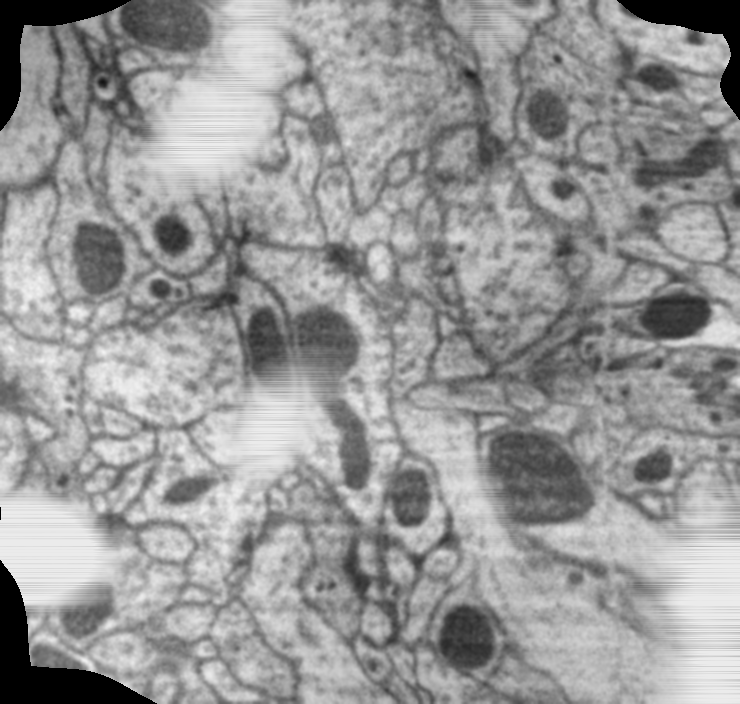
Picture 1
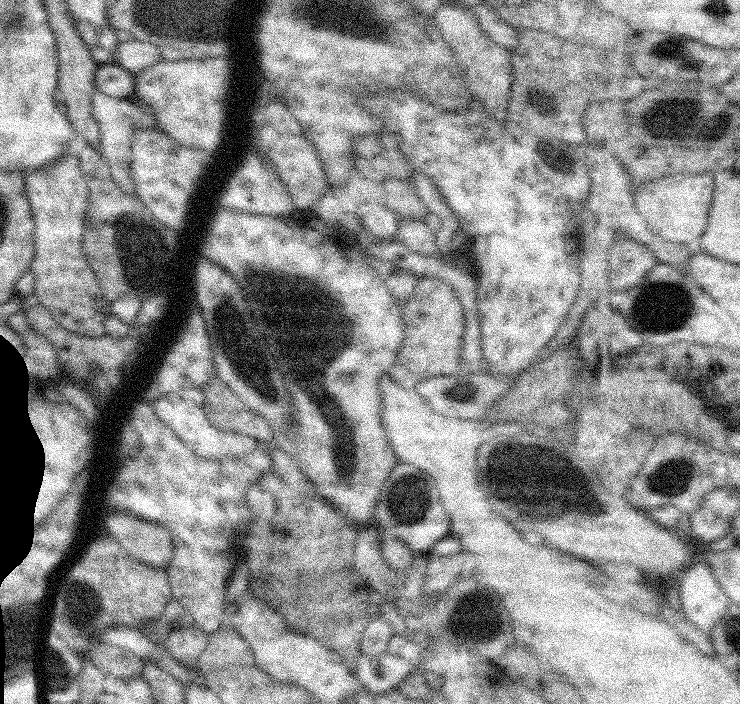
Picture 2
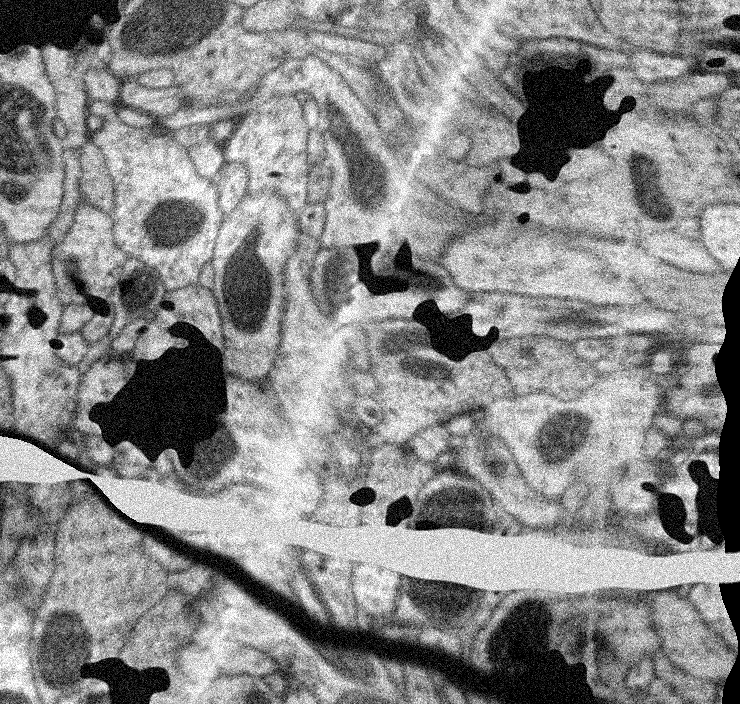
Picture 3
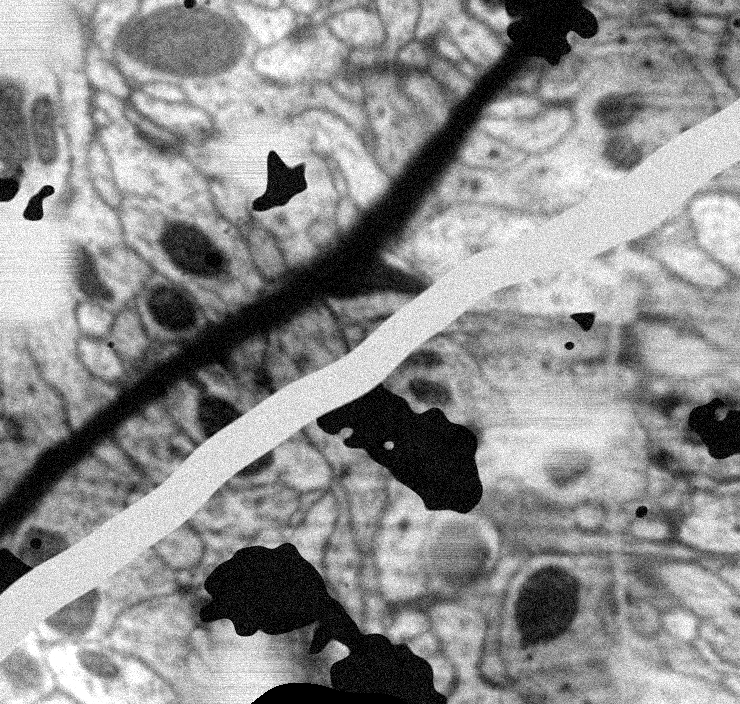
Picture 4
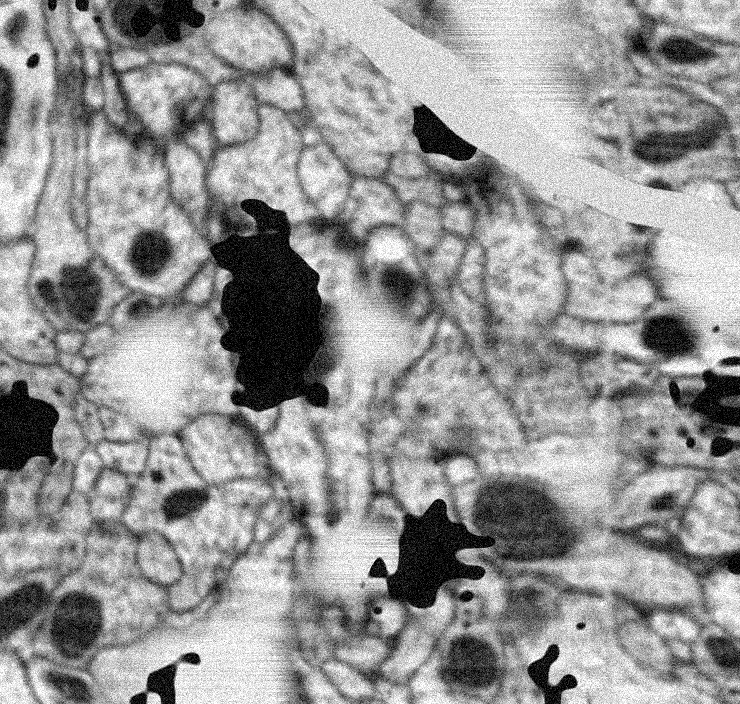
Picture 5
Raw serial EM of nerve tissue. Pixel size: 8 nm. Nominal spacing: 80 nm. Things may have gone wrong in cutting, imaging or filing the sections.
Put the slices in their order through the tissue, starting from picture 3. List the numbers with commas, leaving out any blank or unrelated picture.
3, 4, 5, 1, 2

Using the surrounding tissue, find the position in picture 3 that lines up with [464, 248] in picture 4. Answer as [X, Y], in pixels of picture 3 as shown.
[496, 254]

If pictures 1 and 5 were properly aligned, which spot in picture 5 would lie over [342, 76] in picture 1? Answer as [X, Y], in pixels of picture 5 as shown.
[317, 76]

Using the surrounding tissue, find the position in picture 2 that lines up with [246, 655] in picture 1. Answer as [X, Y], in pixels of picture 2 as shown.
[235, 685]

